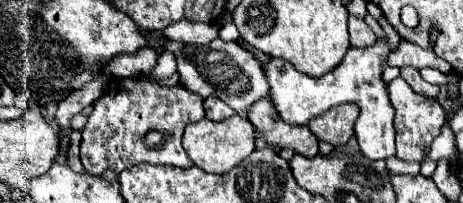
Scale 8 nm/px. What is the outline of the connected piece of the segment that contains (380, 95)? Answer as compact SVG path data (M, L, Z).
M380 17L378 23L380 23L380 27L384 29L386 39L384 39L384 41L376 39L376 43L370 45L370 47L350 47L348 53L346 53L346 57L342 59L342 63L340 63L334 71L326 73L324 77L308 77L308 75L296 71L296 69L292 67L292 63L288 63L288 61L284 61L284 59L270 59L270 63L264 65L266 77L268 77L268 81L270 81L270 97L272 97L274 105L276 105L276 109L278 109L280 117L282 117L286 123L290 123L290 125L308 125L310 119L322 115L324 111L328 111L328 109L334 107L334 105L356 103L356 105L360 107L360 114L354 126L355 136L358 145L360 145L360 151L362 151L368 159L386 159L386 157L396 155L396 149L394 149L394 125L392 125L394 115L392 115L392 103L388 103L388 85L382 81L382 71L384 71L384 65L386 65L388 55L390 55L394 49L398 49L398 45L400 45L402 39L400 39L400 35L392 29L392 25L390 25L384 17Z

